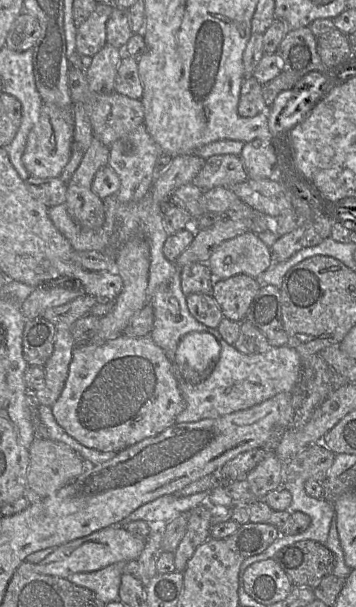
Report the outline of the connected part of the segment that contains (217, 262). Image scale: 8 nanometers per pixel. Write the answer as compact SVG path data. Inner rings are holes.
M252 231L221 243L207 262L216 280L240 274L256 279L274 264L271 248Z

